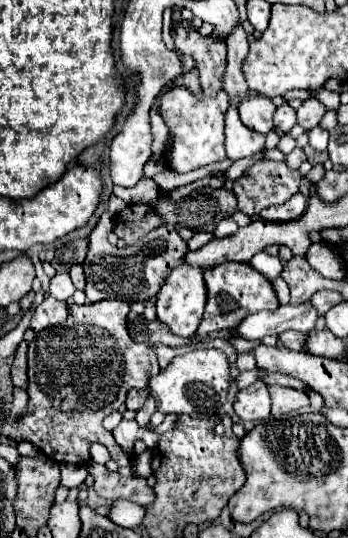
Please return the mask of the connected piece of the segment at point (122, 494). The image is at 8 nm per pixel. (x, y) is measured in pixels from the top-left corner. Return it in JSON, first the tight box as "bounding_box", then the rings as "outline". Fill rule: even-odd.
{"bounding_box":[83,461,155,507],"outline":[[[89,461],[83,467],[87,469],[89,475],[93,475],[93,479],[95,479],[93,489],[97,491],[99,497],[105,497],[105,499],[111,499],[111,501],[129,499],[129,501],[135,501],[143,507],[153,503],[155,491],[153,491],[153,487],[147,485],[145,479],[141,479],[141,477],[121,477],[119,473],[109,473],[103,465],[99,465],[95,461]]]}

